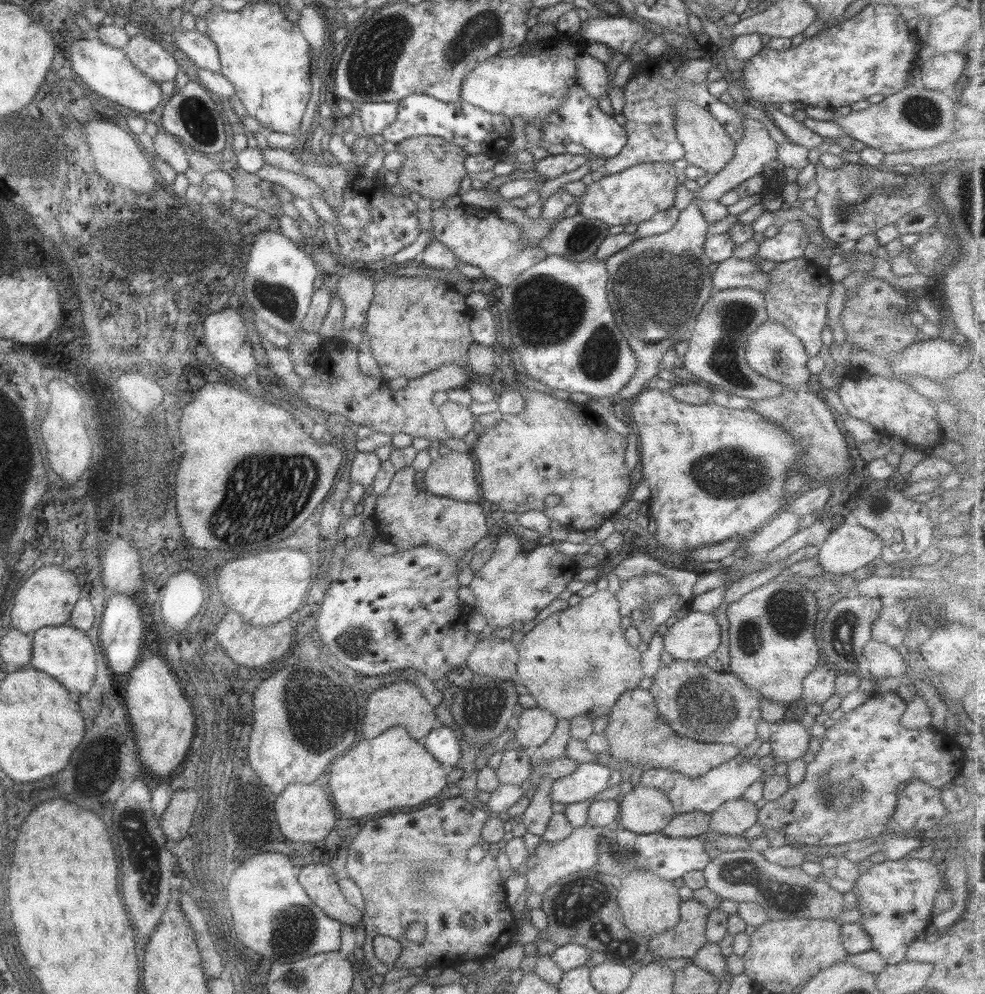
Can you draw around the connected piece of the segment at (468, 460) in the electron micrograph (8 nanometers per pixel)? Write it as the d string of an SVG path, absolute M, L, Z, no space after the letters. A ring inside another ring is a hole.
M450 450L431 461L423 473L425 491L429 494L468 503L481 500L480 488L475 482L475 460L470 451Z

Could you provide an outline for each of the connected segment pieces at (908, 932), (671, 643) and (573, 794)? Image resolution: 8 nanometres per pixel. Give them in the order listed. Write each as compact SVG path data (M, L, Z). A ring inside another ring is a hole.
M912 857L903 860L883 861L873 866L873 870L862 869L857 875L857 880L852 883L850 890L857 895L855 909L861 913L860 926L869 936L871 950L879 954L885 965L895 965L903 961L908 944L917 939L917 935L923 934L931 920L933 903L936 893L945 888L942 881L943 860L941 858L927 861Z
M686 609L685 616L679 618L662 633L663 650L675 660L703 661L719 644L719 625L712 613L702 613Z
M596 762L576 763L575 770L556 778L549 787L549 798L555 804L573 804L591 800L607 786L610 770Z

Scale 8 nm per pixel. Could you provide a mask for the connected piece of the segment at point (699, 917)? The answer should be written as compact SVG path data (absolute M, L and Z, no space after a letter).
M695 900L679 902L678 922L669 931L648 940L648 952L654 958L691 959L706 943L704 929L708 909Z

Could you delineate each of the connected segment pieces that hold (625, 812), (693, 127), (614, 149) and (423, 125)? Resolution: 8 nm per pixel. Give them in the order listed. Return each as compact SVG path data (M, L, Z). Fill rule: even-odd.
M635 783L618 803L617 825L635 834L659 833L674 817L669 799L660 790Z
M678 100L673 107L677 140L682 144L688 165L697 167L703 174L712 176L719 172L734 155L735 141L725 129L704 109L688 100Z
M580 84L567 87L564 99L558 107L544 116L540 130L540 140L545 144L579 144L593 154L599 161L615 156L625 144L625 129L619 125L612 115L603 113L597 107L597 101L591 98Z
M408 94L397 101L396 117L381 132L384 142L399 143L406 138L435 136L457 146L467 155L487 154L495 140L511 141L511 122L500 114L489 114L461 99L455 102L439 102L425 94Z

